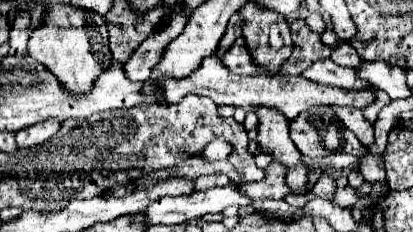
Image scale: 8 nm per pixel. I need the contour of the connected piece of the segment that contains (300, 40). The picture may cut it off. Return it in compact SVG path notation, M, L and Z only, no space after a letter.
M294 20L290 24L294 52L290 60L280 68L280 74L302 74L312 62L328 58L332 48L326 48L316 32L308 28L304 20Z

